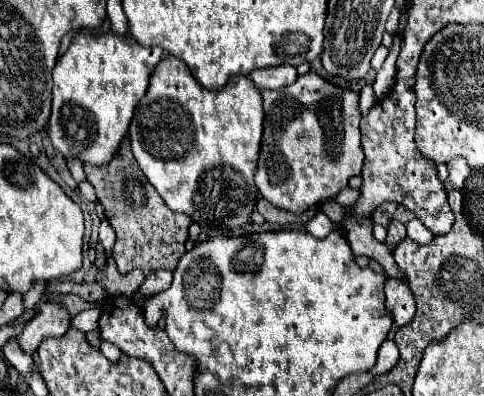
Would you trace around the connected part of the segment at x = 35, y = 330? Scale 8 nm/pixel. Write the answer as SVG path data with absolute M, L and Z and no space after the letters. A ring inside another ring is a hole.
M45 301L41 303L39 313L21 331L19 343L23 351L31 355L45 337L61 337L67 333L69 327L71 327L69 311L59 303Z

